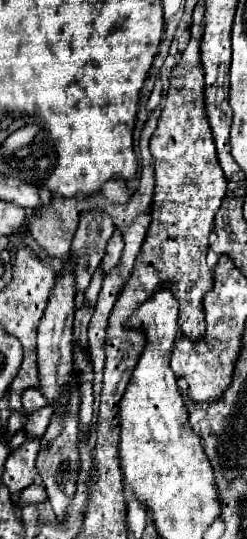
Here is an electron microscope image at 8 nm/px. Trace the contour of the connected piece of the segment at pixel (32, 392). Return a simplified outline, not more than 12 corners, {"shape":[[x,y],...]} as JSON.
{"shape":[[37,387],[23,391],[23,411],[29,415],[47,405]]}

